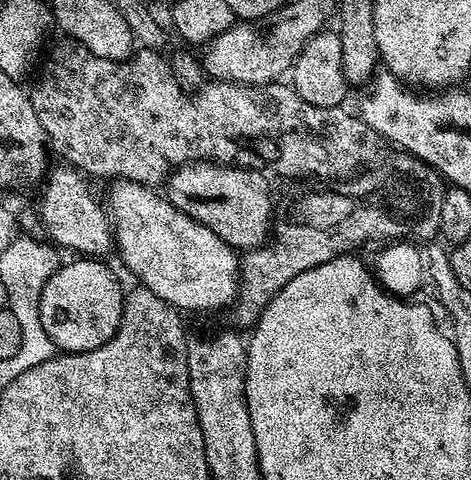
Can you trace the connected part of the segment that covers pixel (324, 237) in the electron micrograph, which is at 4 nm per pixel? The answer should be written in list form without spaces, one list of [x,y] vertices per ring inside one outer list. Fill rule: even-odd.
[[[395,155],[399,156],[388,164],[368,167],[348,179],[347,192],[311,192],[301,197],[295,208],[299,224],[278,225],[270,243],[242,253],[239,294],[233,305],[240,329],[255,325],[273,297],[297,274],[305,274],[313,266],[354,253],[370,240],[431,242],[439,236],[443,177],[416,156]]]

